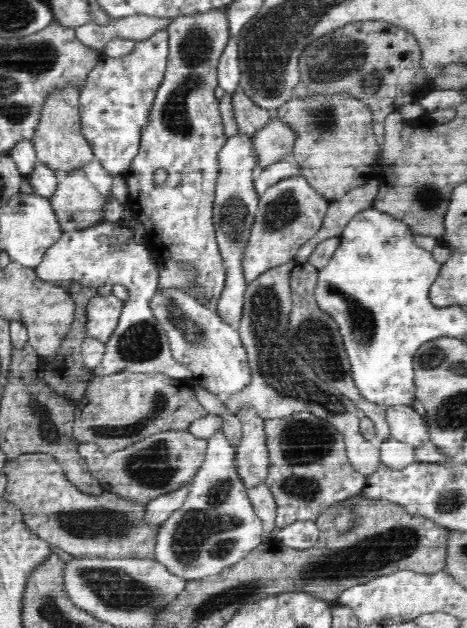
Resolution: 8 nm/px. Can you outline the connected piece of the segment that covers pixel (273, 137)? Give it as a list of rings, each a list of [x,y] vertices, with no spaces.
[[[272,117],[268,124],[260,128],[250,139],[258,158],[257,171],[260,171],[293,152],[295,132],[277,118]]]

